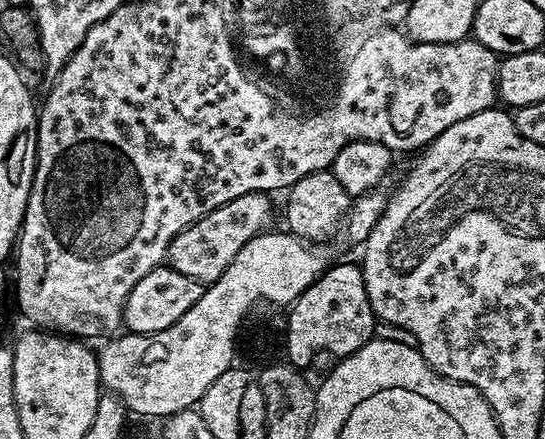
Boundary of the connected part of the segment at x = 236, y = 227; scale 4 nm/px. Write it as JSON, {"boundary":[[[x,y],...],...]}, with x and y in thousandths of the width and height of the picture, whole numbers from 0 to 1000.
{"boundary":[[[483,437],[435,446],[435,456],[420,456],[420,465],[406,465],[406,474],[363,497],[310,556],[306,588],[312,606],[339,629],[354,629],[354,638],[363,642],[374,647],[396,642],[413,620],[413,610],[428,601],[435,574],[450,565],[455,547],[492,522],[497,460],[490,451],[495,449]]]}

